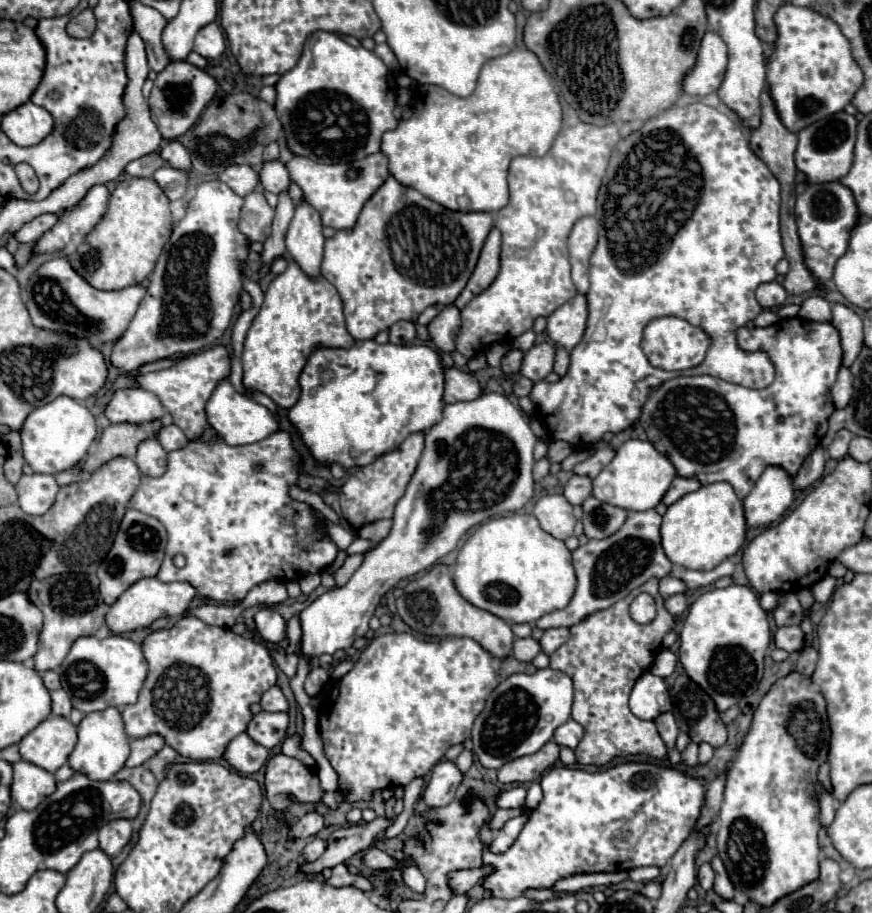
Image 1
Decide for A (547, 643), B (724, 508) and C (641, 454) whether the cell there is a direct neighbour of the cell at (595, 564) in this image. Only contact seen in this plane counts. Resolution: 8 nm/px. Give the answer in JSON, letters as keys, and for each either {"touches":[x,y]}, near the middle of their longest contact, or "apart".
{"A":{"touches":[555,627]},"B":{"touches":[661,543]},"C":{"touches":[642,510]}}

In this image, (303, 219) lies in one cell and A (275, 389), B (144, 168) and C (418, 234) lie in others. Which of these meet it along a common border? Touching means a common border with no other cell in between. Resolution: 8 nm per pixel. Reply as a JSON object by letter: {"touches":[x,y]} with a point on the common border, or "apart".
{"A":{"touches":[301,267]},"B":"apart","C":{"touches":[322,256]}}

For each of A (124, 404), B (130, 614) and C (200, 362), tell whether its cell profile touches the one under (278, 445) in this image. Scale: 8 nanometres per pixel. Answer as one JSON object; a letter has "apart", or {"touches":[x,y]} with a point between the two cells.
{"A":"apart","B":{"touches":[180,580]},"C":{"touches":[200,434]}}

